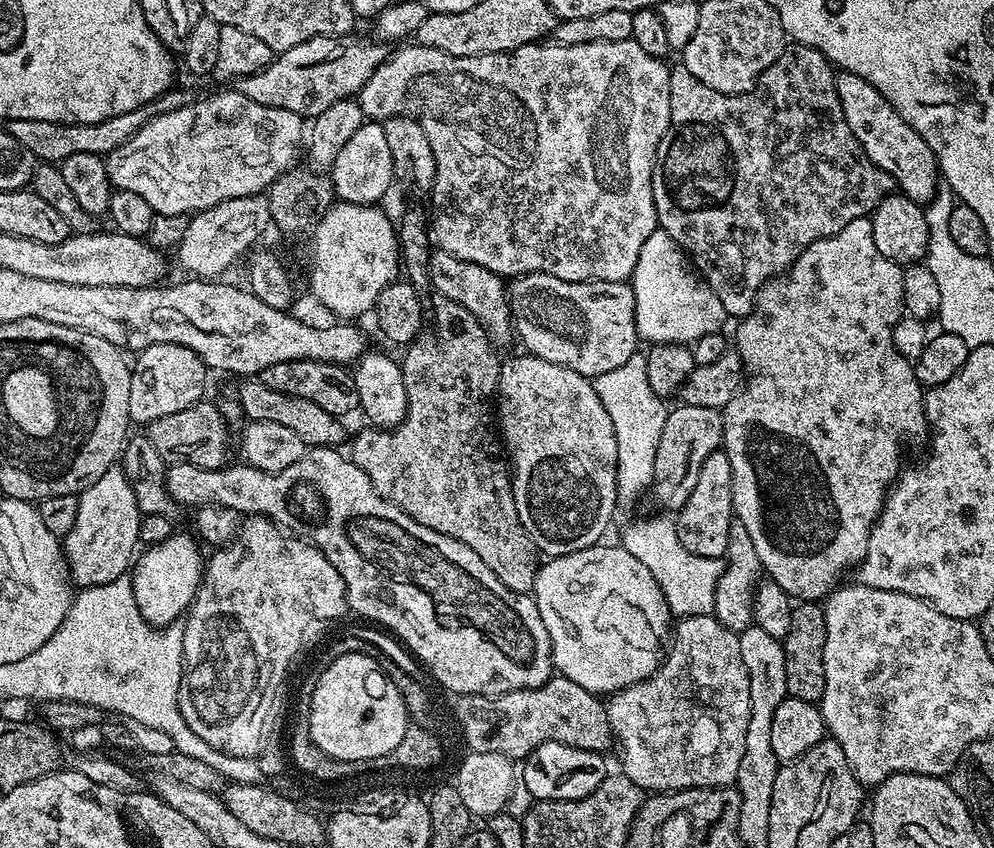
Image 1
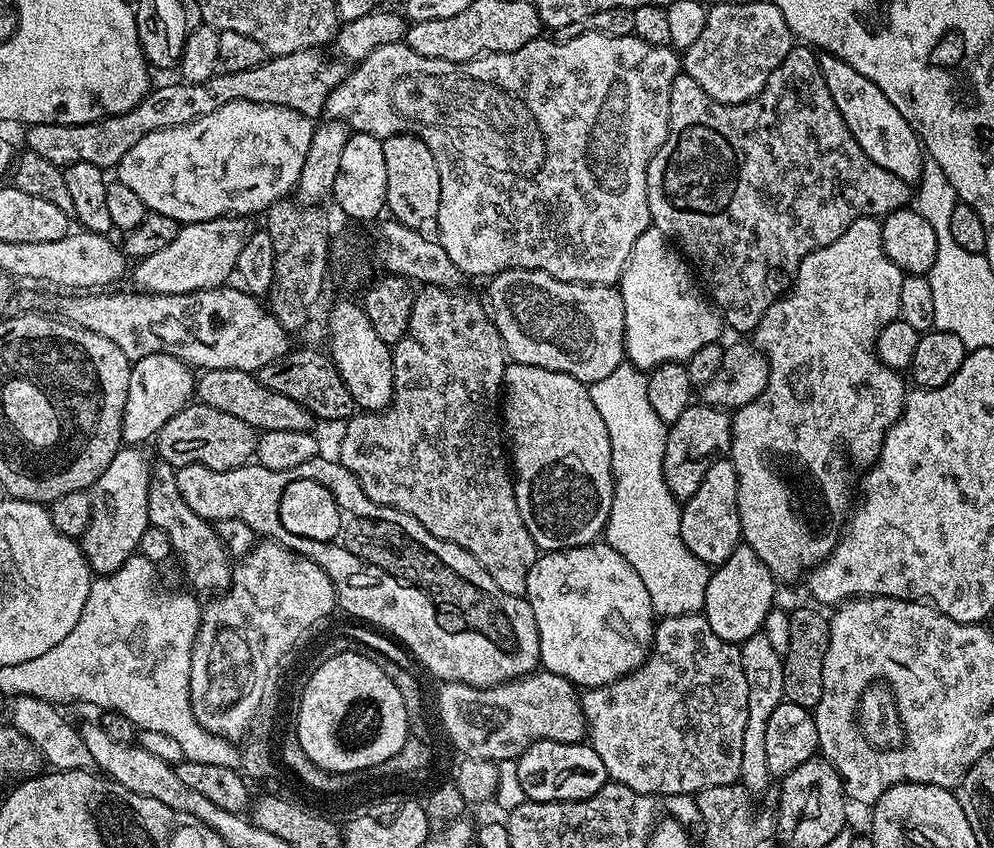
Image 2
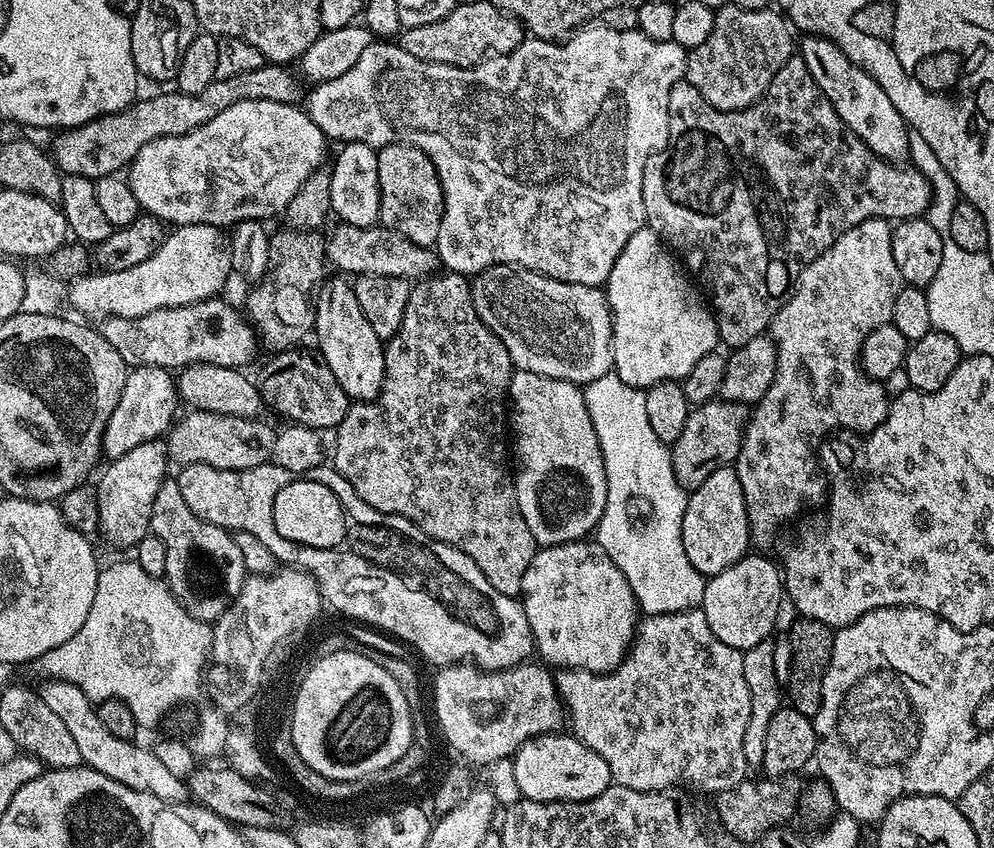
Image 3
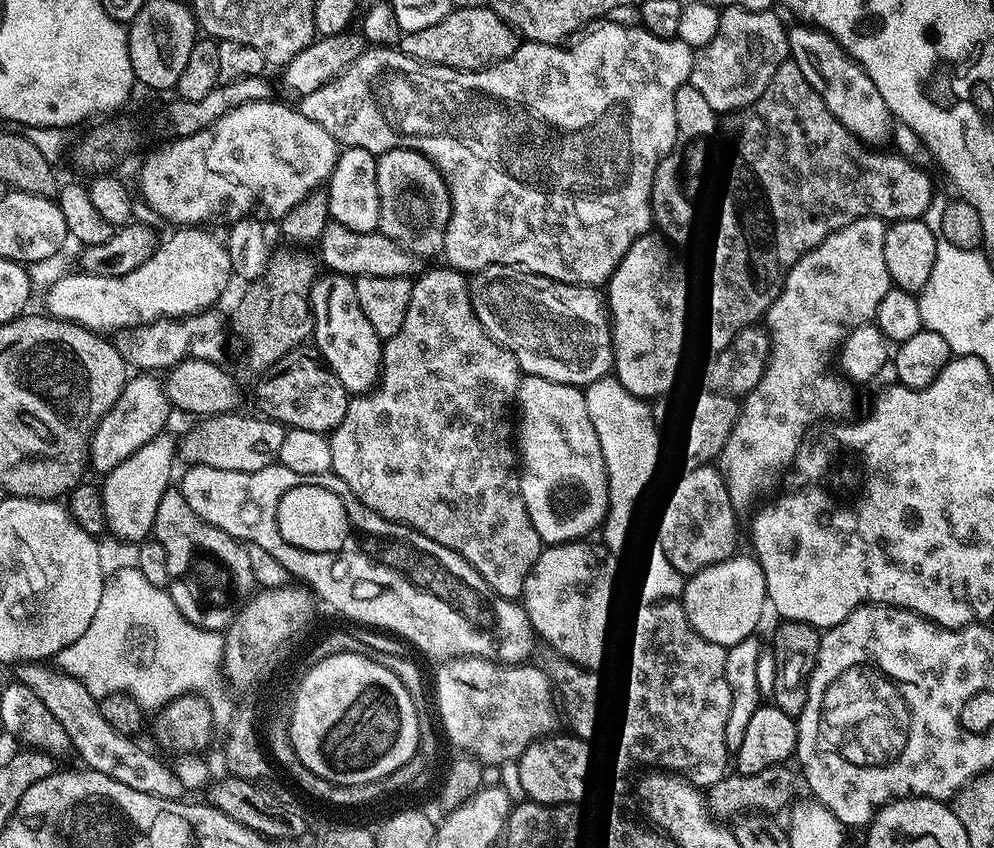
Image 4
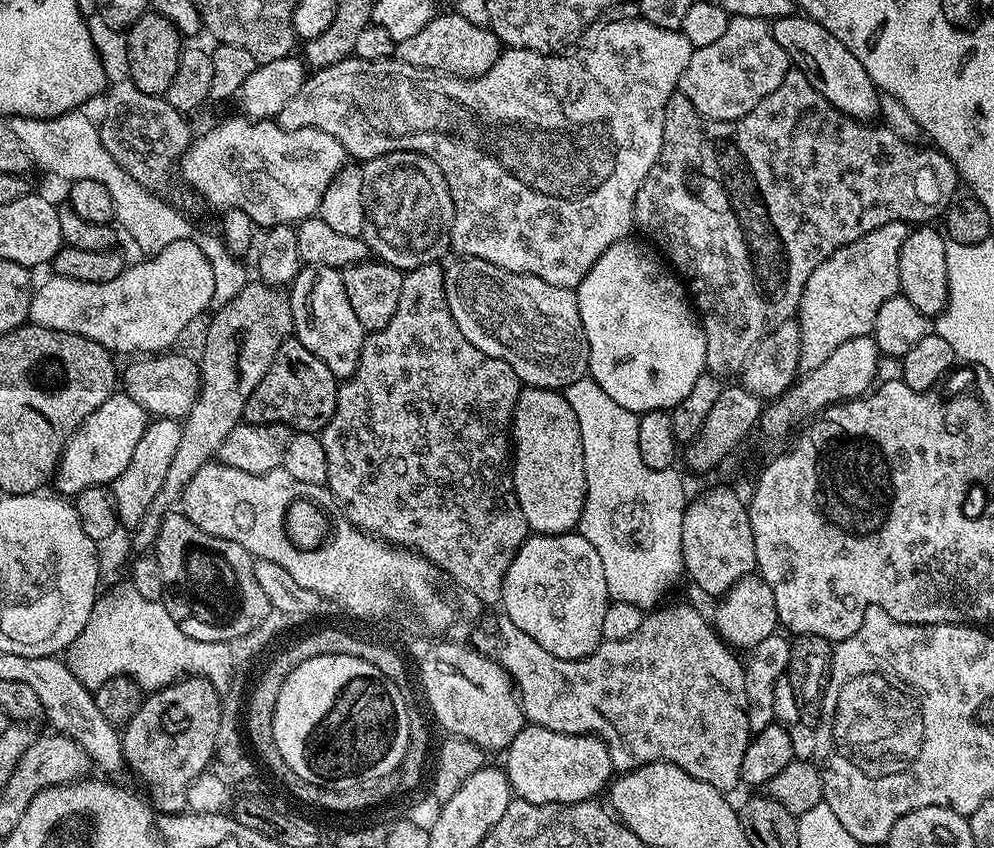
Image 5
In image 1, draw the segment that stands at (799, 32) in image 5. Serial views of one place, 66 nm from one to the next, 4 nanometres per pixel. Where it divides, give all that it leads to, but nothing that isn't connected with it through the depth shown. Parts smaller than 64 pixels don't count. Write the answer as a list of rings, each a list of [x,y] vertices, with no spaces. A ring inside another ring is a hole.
[[[843,70],[837,71],[836,89],[842,102],[842,114],[846,114],[846,126],[854,130],[854,138],[858,138],[870,162],[894,178],[902,195],[918,205],[927,206],[942,180],[930,146],[926,146],[923,138],[901,118],[890,102],[886,102],[882,94],[878,94],[874,86],[870,86],[870,82],[866,82],[866,78],[858,78],[858,74]]]

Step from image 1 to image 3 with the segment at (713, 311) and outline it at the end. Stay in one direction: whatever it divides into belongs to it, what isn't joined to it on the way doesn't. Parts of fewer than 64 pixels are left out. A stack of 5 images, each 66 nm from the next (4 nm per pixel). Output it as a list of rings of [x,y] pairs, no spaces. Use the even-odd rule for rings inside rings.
[[[653,228],[638,229],[626,242],[606,285],[612,309],[612,362],[622,382],[647,390],[656,384],[683,381],[698,358],[717,347],[716,317],[711,307],[696,297],[691,283],[681,261]]]

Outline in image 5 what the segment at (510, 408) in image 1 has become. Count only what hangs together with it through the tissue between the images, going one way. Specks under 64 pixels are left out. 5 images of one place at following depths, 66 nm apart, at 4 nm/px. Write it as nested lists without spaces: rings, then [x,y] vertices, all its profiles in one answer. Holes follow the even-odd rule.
[[[525,387],[520,393],[512,415],[510,440],[514,445],[512,485],[529,529],[541,536],[573,531],[580,523],[580,515],[584,513],[588,487],[578,418],[574,418],[574,410],[570,410],[570,402],[566,402],[563,391],[554,388]]]

